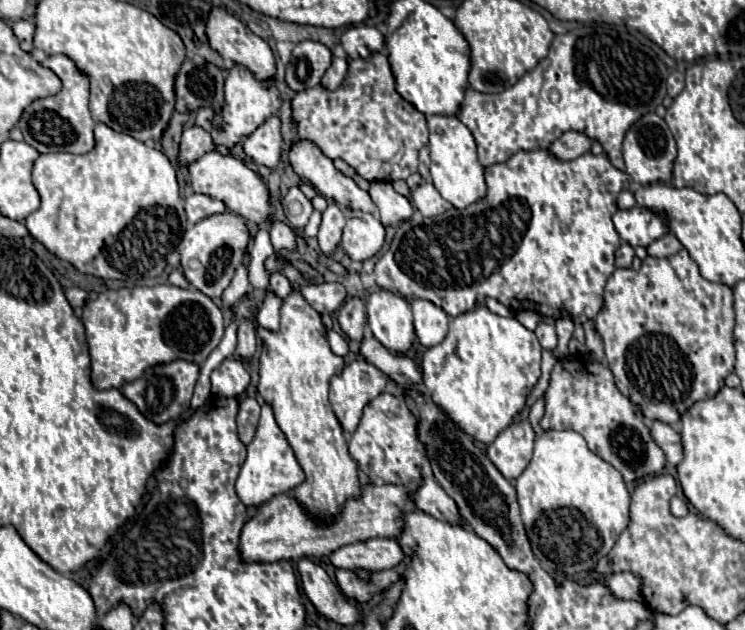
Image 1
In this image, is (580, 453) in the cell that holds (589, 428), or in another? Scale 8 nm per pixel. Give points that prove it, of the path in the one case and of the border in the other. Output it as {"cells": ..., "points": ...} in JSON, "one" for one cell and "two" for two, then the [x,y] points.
{"cells":"two","points":[[544,431],[573,430],[578,432],[586,440],[588,448],[594,454],[600,456],[602,460],[616,468],[622,474],[624,482],[628,485]]}

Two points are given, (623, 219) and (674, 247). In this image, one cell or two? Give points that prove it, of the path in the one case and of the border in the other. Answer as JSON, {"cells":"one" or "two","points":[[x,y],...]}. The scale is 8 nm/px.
{"cells":"two","points":[[647,248],[648,246],[650,246],[650,244],[652,244],[652,242],[658,240],[658,238],[662,238],[662,236],[671,233]]}

